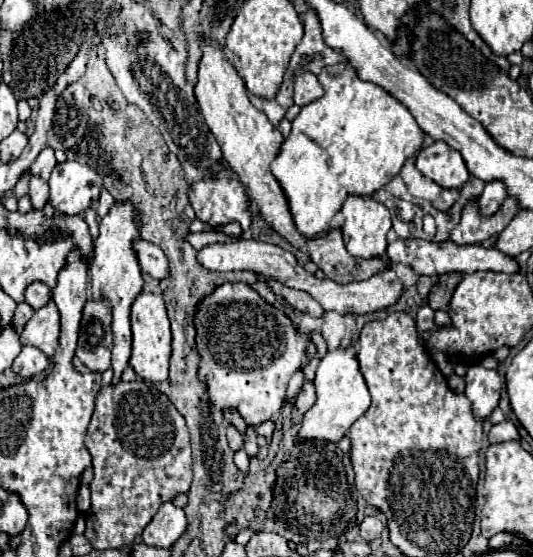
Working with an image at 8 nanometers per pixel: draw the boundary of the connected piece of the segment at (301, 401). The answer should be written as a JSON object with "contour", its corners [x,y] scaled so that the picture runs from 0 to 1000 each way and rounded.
{"contour":[[[570,688],[559,713],[555,713],[555,731],[563,741],[574,741],[585,724],[593,724],[593,706],[589,706],[589,691],[585,688]]]}

